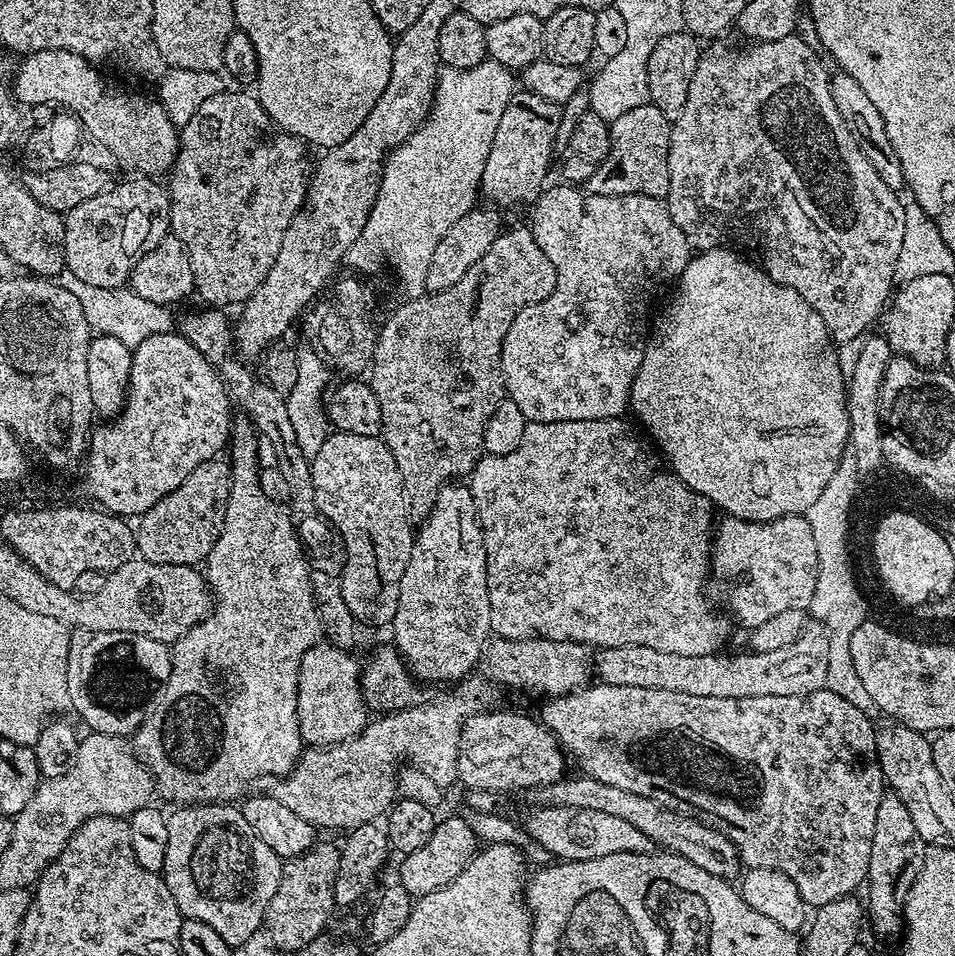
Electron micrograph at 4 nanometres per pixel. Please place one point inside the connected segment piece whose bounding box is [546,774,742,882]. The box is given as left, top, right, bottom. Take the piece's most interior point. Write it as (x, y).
(711, 850)

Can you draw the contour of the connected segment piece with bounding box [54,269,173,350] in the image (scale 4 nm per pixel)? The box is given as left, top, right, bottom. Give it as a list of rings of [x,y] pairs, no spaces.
[[[67,269],[57,272],[54,279],[58,286],[69,291],[78,300],[89,328],[97,335],[116,338],[131,350],[144,342],[147,337],[169,333],[173,329],[172,316],[169,313],[171,311],[167,307],[154,302],[146,302],[129,287],[104,288],[87,285]]]

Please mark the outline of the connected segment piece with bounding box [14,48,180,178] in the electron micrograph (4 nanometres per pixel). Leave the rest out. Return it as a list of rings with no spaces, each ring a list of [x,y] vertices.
[[[65,48],[33,52],[21,60],[24,61],[20,64],[20,77],[14,80],[14,96],[21,105],[61,104],[61,109],[69,113],[80,112],[82,128],[84,123],[85,130],[92,132],[98,143],[105,144],[109,154],[132,171],[129,173],[156,178],[176,163],[176,149],[180,147],[178,129],[159,99],[147,100],[107,84],[93,61]]]

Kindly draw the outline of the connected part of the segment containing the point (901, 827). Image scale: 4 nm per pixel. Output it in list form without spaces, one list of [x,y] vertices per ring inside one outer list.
[[[885,791],[882,802],[878,802],[878,818],[874,822],[874,838],[870,842],[870,862],[866,877],[866,920],[872,923],[874,935],[892,940],[905,931],[904,903],[922,870],[925,847],[922,834],[918,834],[918,829],[914,827],[910,810],[906,810],[902,798],[898,798],[896,792]]]

